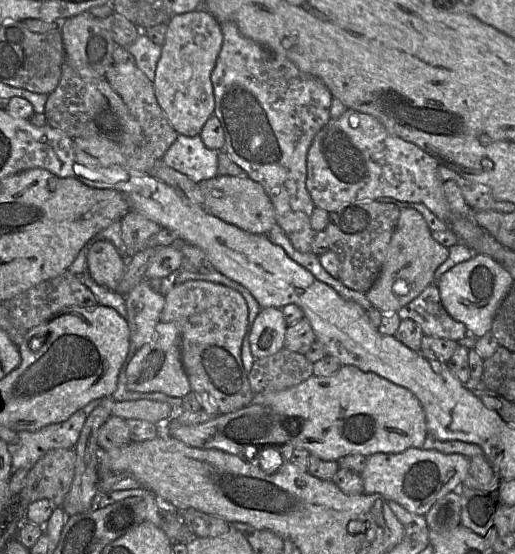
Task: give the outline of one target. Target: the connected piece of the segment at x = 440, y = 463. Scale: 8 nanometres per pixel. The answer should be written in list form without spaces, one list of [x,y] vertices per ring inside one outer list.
[[[408,448],[400,453],[377,452],[370,455],[361,477],[364,493],[379,493],[387,501],[395,501],[407,511],[425,516],[436,500],[449,492],[459,490],[468,468],[469,458],[466,456]]]

